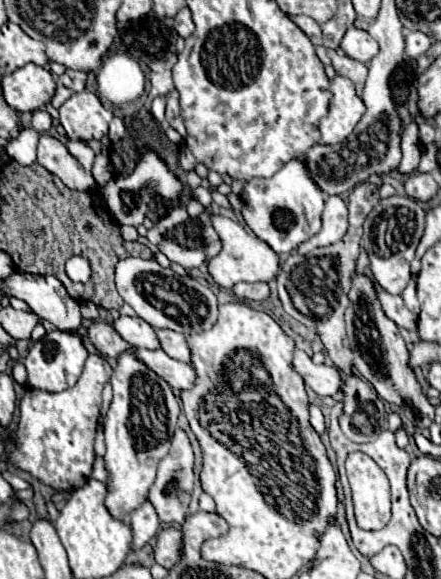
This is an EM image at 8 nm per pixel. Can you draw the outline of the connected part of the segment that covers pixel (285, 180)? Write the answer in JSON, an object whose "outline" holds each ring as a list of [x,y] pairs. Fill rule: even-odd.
{"outline":[[[303,159],[289,161],[273,179],[253,179],[245,185],[241,196],[243,219],[247,227],[269,243],[275,253],[289,253],[321,229],[323,191],[313,183]]]}

